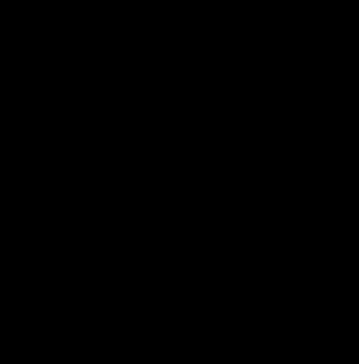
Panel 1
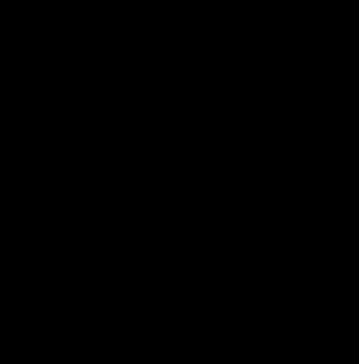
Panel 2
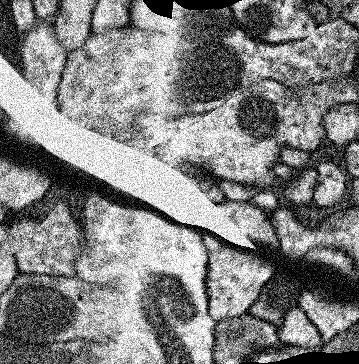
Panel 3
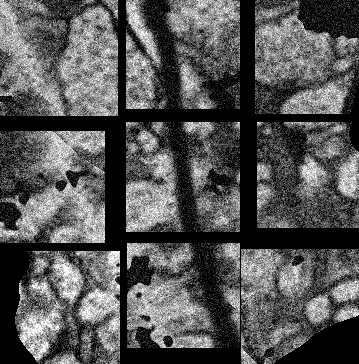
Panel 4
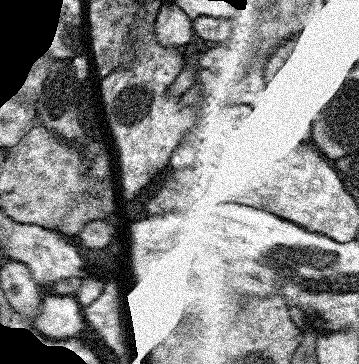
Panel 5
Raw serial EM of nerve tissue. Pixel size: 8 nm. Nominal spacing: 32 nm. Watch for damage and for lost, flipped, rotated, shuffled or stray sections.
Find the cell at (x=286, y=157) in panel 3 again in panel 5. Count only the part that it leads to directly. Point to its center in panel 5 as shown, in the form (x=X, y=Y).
(x=185, y=80)

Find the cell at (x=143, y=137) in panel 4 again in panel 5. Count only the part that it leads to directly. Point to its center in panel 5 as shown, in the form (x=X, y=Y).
(x=183, y=156)

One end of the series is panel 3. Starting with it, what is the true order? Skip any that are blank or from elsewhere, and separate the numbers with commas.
3, 5, 4

